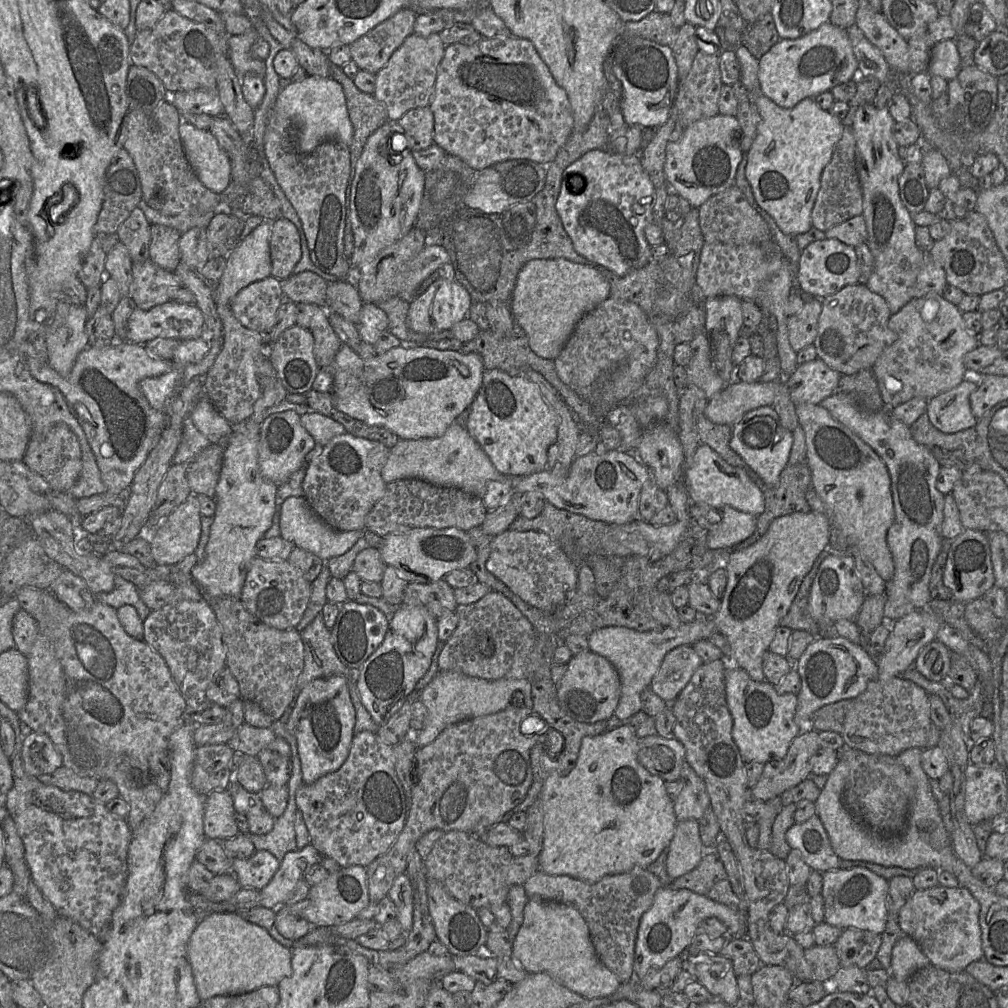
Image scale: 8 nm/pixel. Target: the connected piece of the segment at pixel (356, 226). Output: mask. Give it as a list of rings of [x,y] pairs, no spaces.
[[[388,119],[367,139],[357,161],[350,192],[351,223],[354,249],[350,266],[361,269],[385,247],[405,236],[418,218],[425,186],[425,175],[416,163],[412,150],[396,150],[392,145],[394,133],[403,134],[398,120]]]

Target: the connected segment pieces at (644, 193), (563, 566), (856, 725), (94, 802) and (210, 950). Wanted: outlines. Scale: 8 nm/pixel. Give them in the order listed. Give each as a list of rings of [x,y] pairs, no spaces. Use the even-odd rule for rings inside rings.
[[[594,149],[586,152],[563,172],[556,210],[578,254],[623,276],[649,263],[651,246],[645,238],[644,229],[653,222],[654,194],[655,187],[640,163],[639,154],[626,156],[606,149]]]
[[[506,529],[493,537],[486,568],[528,604],[554,612],[576,591],[578,568],[561,546],[541,531]]]
[[[901,676],[870,682],[864,692],[851,699],[842,730],[845,746],[867,754],[890,756],[911,748],[926,749],[932,728],[928,695]]]
[[[19,754],[10,758],[10,765],[13,785],[6,796],[6,808],[23,842],[25,859],[32,879],[59,915],[72,919],[102,940],[105,930],[110,925],[112,914],[122,899],[132,829],[126,818],[112,815],[106,805],[92,795],[64,791],[56,786],[43,784],[38,777],[29,775]]]
[[[219,912],[202,917],[188,941],[187,955],[201,1000],[214,996],[244,994],[263,986],[277,986],[292,972],[292,950],[274,940],[265,928],[248,922],[236,913]]]

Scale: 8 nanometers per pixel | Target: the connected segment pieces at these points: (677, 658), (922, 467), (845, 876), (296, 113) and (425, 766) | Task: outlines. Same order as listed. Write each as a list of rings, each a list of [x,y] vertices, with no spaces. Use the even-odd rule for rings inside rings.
[[[682,645],[668,652],[653,676],[650,688],[667,704],[672,704],[702,664],[692,645]]]
[[[833,393],[819,403],[829,411],[831,416],[845,425],[861,440],[868,444],[884,461],[891,480],[891,491],[895,518],[887,531],[887,545],[894,562],[893,577],[886,582],[887,600],[884,605],[883,619],[894,622],[915,610],[924,609],[931,600],[929,582],[933,564],[941,550],[942,523],[944,516],[944,496],[936,486],[941,468],[932,453],[923,445],[918,444],[911,436],[909,426],[897,420],[890,409],[869,411],[863,408],[855,395],[850,393]]]
[[[861,867],[827,871],[822,878],[824,922],[843,930],[852,927],[883,934],[888,921],[889,880]]]
[[[306,76],[291,82],[280,89],[274,110],[295,126],[296,147],[301,153],[310,153],[325,141],[339,141],[350,147],[353,125],[348,115],[345,95],[340,83],[331,77]]]
[[[510,703],[505,709],[499,712],[469,718],[452,724],[445,728],[433,742],[426,746],[419,747],[416,751],[416,770],[412,776],[412,806],[408,812],[404,828],[388,851],[377,857],[366,867],[369,902],[379,903],[380,900],[387,896],[387,893],[396,877],[406,872],[407,857],[409,852],[414,846],[417,845],[420,838],[426,832],[432,829],[440,829],[444,832],[459,830],[462,832],[480,833],[502,821],[502,817],[506,812],[521,803],[532,783],[532,770],[529,757],[530,750],[535,743],[545,741],[545,735],[543,734],[545,734],[548,729],[548,724],[532,708],[516,707]]]

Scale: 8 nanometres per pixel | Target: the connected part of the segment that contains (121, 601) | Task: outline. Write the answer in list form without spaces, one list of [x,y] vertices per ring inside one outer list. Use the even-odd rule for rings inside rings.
[[[120,575],[115,576],[114,588],[112,591],[98,593],[94,596],[96,600],[115,609],[123,605],[131,605],[135,607],[143,622],[150,613],[150,609],[142,601],[137,587]]]

